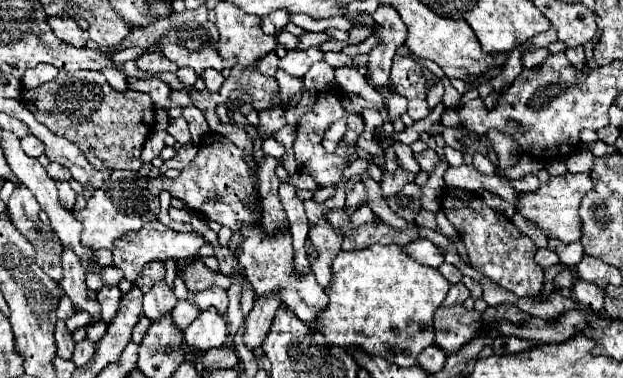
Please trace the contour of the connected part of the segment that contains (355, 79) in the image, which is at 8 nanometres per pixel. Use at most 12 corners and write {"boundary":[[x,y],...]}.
{"boundary":[[338,67],[338,83],[354,95],[364,97],[384,113],[384,97],[368,87],[364,75],[350,67]]}

